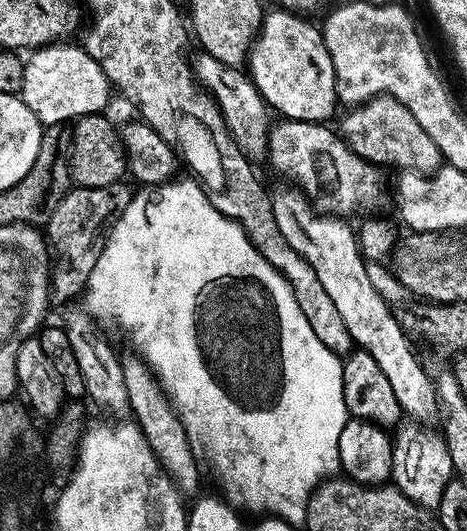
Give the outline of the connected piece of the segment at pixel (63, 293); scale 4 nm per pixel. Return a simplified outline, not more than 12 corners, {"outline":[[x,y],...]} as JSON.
{"outline":[[74,186],[44,226],[53,259],[49,297],[83,293],[96,236],[120,216],[133,187]]}

